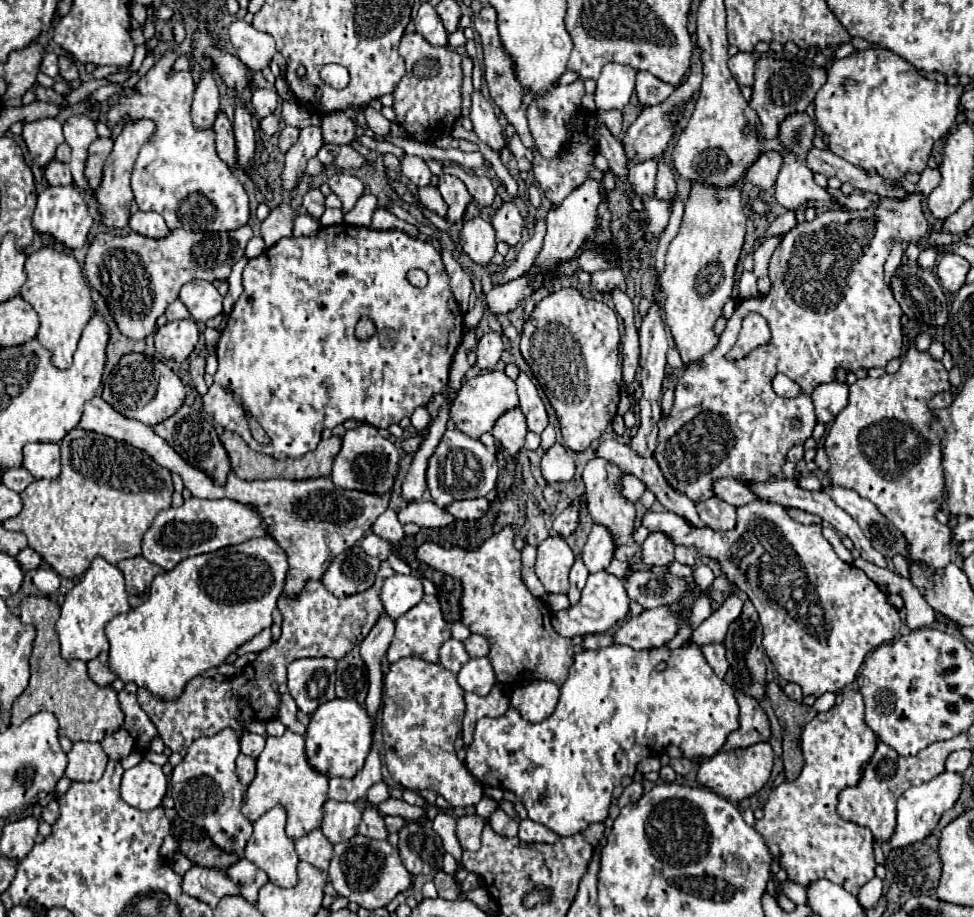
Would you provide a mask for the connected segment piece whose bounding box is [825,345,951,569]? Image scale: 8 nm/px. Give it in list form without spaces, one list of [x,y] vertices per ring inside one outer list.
[[[915,345],[909,347],[905,353],[901,367],[893,375],[883,375],[879,379],[857,379],[849,387],[849,403],[847,407],[835,417],[827,437],[825,437],[825,451],[829,455],[831,467],[831,483],[839,487],[847,487],[857,491],[861,497],[869,499],[877,505],[877,509],[903,533],[907,539],[907,563],[919,563],[927,569],[943,569],[947,563],[951,563],[951,529],[949,525],[941,525],[935,519],[935,511],[943,503],[943,467],[941,467],[941,451],[939,451],[939,439],[929,429],[931,423],[931,411],[927,407],[927,401],[939,393],[947,391],[949,379],[947,371],[941,365],[941,361],[935,361],[929,357],[929,353],[919,353]]]

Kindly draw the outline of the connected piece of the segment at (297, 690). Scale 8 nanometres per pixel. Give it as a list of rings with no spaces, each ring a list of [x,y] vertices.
[[[329,657],[297,659],[287,667],[289,695],[295,699],[299,711],[303,711],[307,715],[313,715],[319,705],[335,699],[335,667],[337,667],[337,661],[329,659]]]

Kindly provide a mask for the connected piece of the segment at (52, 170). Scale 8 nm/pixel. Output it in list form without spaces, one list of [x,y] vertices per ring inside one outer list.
[[[57,159],[47,163],[47,167],[43,171],[45,171],[45,179],[49,181],[49,185],[71,185],[73,183],[69,165],[59,163]]]

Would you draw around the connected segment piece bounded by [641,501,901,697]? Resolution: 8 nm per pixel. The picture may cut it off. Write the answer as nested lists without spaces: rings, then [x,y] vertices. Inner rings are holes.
[[[763,501],[743,505],[737,509],[737,513],[737,527],[727,533],[715,533],[707,527],[695,529],[685,519],[669,511],[649,511],[645,513],[641,525],[647,527],[649,533],[663,531],[675,545],[693,545],[699,549],[701,555],[719,561],[721,571],[741,591],[745,591],[755,605],[763,627],[763,649],[769,655],[773,667],[785,681],[797,683],[803,689],[803,695],[821,697],[827,691],[837,693],[845,685],[851,685],[863,665],[865,655],[899,635],[901,619],[897,609],[861,569],[843,563],[835,555],[831,543],[821,533],[821,525],[797,523],[789,517],[785,507]]]

